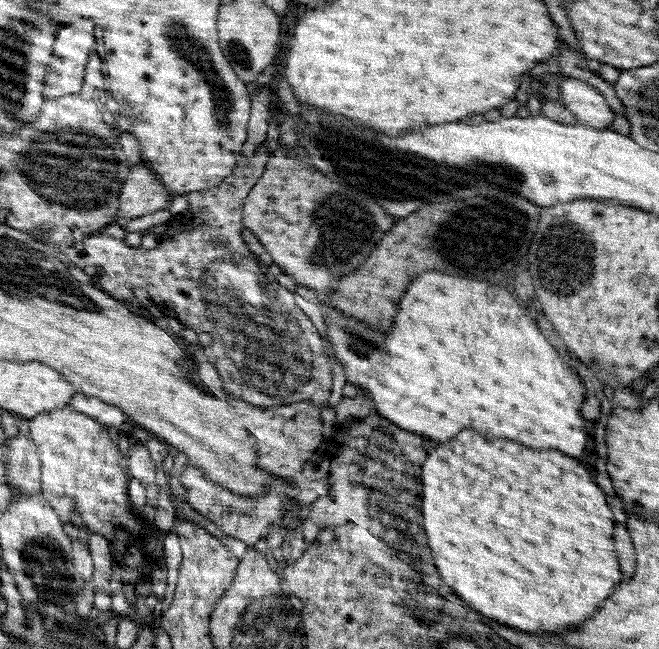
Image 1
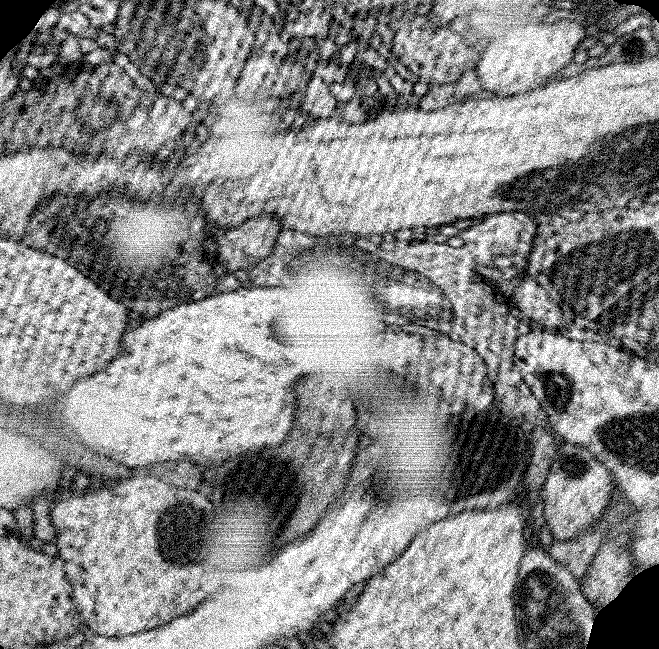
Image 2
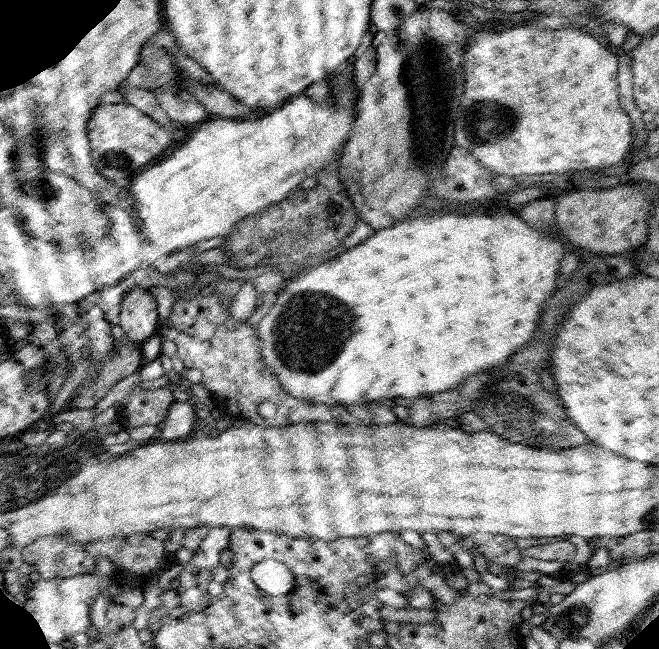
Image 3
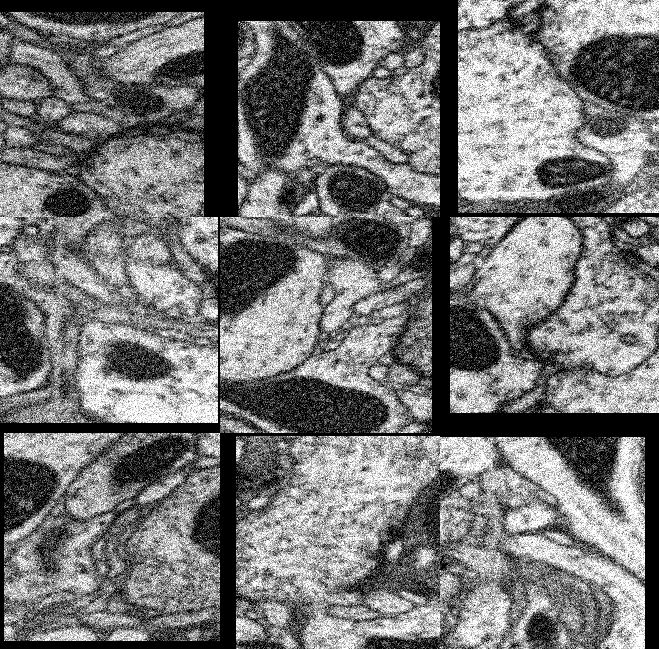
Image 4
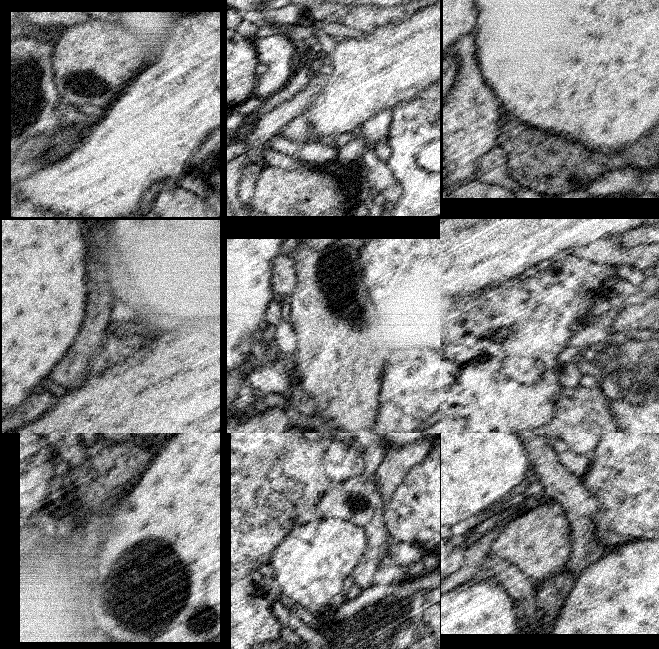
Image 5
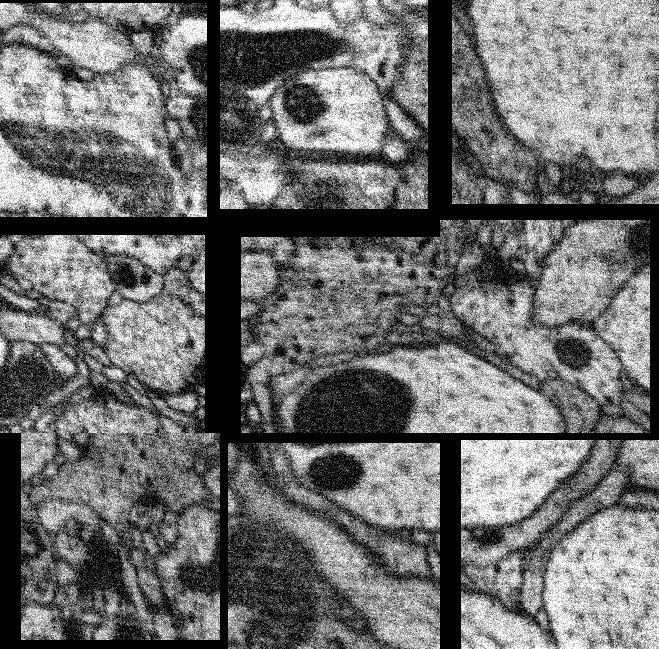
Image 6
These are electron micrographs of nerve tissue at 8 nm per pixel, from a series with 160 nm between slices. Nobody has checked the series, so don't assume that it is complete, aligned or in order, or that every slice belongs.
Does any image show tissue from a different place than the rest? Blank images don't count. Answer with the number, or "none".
4

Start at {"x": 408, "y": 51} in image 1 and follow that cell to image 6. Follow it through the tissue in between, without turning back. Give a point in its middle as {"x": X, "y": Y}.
{"x": 576, "y": 50}

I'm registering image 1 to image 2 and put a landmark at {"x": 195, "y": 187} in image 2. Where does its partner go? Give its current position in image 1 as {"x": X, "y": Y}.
{"x": 318, "y": 523}

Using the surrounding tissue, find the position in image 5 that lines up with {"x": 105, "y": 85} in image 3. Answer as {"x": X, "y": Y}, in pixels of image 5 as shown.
{"x": 46, "y": 23}

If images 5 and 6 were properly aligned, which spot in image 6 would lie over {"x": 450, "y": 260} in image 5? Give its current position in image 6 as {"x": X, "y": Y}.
{"x": 309, "y": 549}

